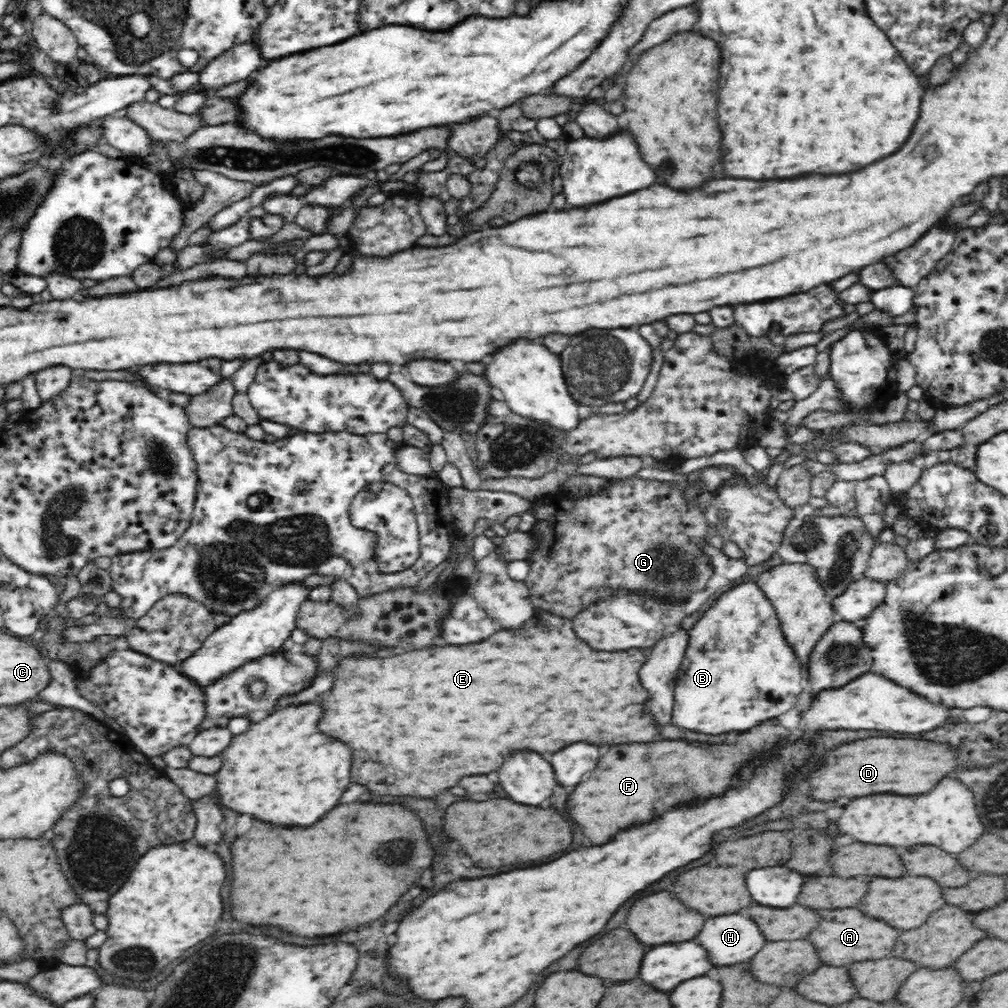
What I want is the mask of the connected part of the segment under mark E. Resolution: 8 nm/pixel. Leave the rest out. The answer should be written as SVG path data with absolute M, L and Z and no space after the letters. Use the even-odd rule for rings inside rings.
M536 610L532 618L522 628L518 628L518 630L500 630L500 632L492 634L488 640L482 640L482 642L476 642L476 644L444 646L444 644L435 643L434 646L426 649L404 652L404 654L391 654L385 657L368 655L368 653L363 655L342 655L333 668L334 682L332 682L332 688L326 694L322 694L320 700L318 700L318 704L322 708L322 716L320 716L318 724L316 724L316 728L322 734L338 738L346 746L350 746L352 762L362 762L362 786L366 786L366 790L372 796L412 796L412 798L422 798L424 796L424 798L432 800L432 798L440 796L442 790L458 786L458 782L464 776L486 774L486 772L498 770L502 766L504 758L508 754L512 754L514 750L530 748L530 750L536 750L536 752L556 752L556 750L560 750L560 746L566 746L568 742L578 742L578 740L596 742L596 744L606 744L606 742L608 744L650 742L652 740L652 722L648 722L648 718L640 716L638 706L628 708L630 704L640 704L640 702L648 700L648 692L642 688L640 678L638 678L638 670L644 664L644 656L642 656L642 652L636 657L632 657L632 654L634 654L632 650L626 650L626 652L620 652L620 654L592 650L590 646L584 646L584 642L580 642L576 638L576 634L572 632L572 622L570 620L556 618L552 614L546 614L546 611ZM410 754L420 754L420 756L416 756L418 760L410 760L410 758L406 758ZM374 762L378 762L378 768L370 768L368 774L364 776L364 766L374 764Z

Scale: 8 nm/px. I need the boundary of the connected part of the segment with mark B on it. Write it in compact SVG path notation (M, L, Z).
M744 582L724 592L688 632L684 662L676 672L672 724L704 734L748 730L766 718L776 718L778 714L796 708L798 694L802 692L800 682L800 666L796 666L796 658L792 658L792 650L788 650L784 636L780 634L776 612L768 606L768 599L760 594L760 590L756 590L756 583Z

